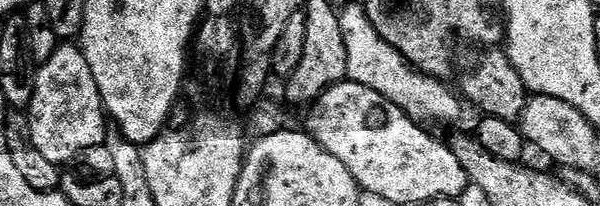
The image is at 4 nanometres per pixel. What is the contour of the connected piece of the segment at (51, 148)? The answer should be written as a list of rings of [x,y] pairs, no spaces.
[[[76,43],[57,44],[54,55],[50,55],[50,59],[35,70],[32,101],[26,112],[34,147],[38,147],[38,151],[42,151],[42,156],[50,159],[50,163],[61,167],[67,166],[67,161],[72,161],[75,157],[77,160],[90,147],[105,144],[110,132],[110,118],[98,91],[98,83],[94,83],[94,71],[90,71],[90,63],[86,63],[84,50]]]

